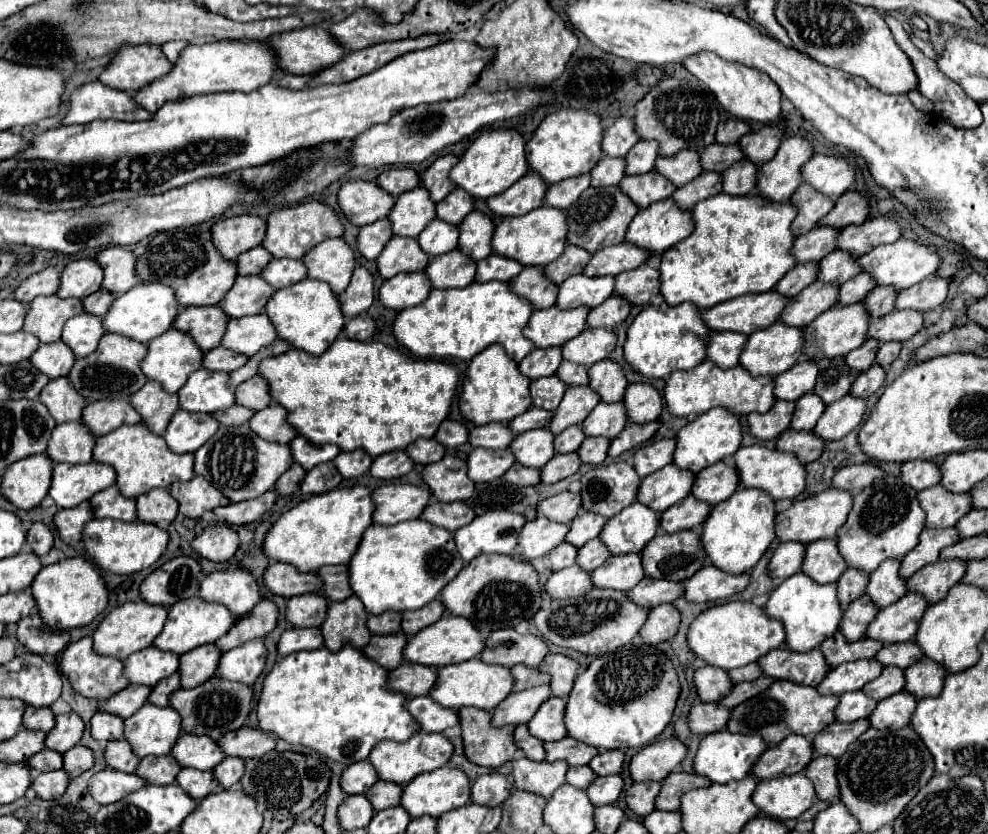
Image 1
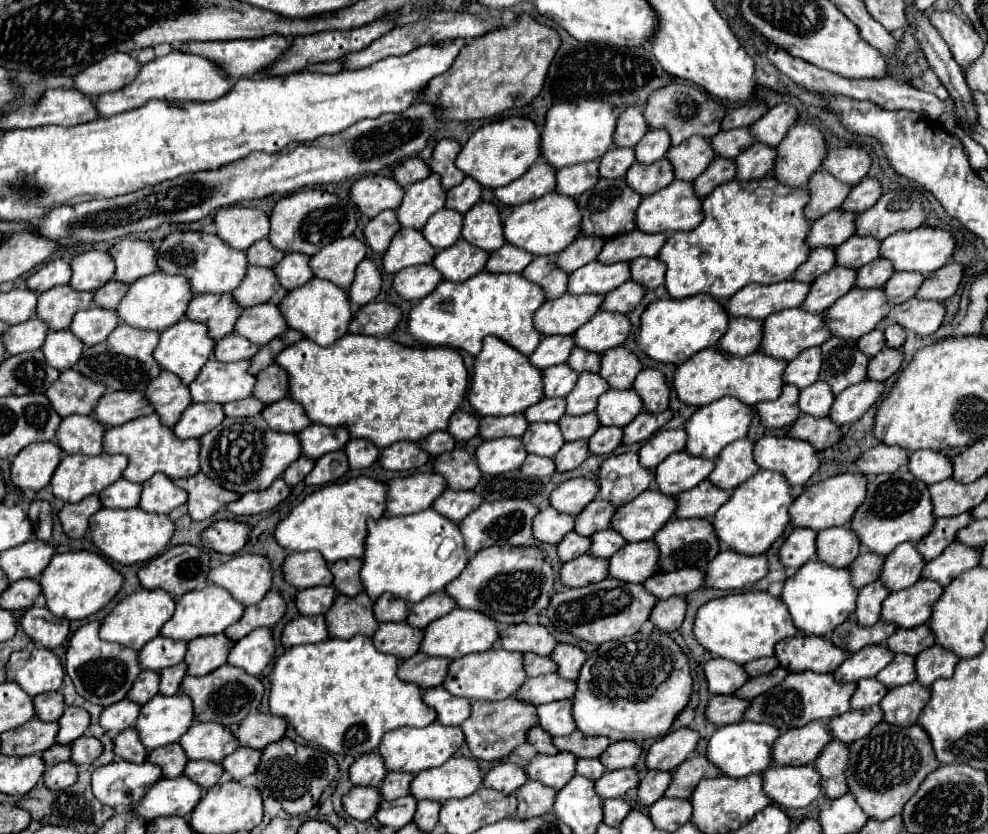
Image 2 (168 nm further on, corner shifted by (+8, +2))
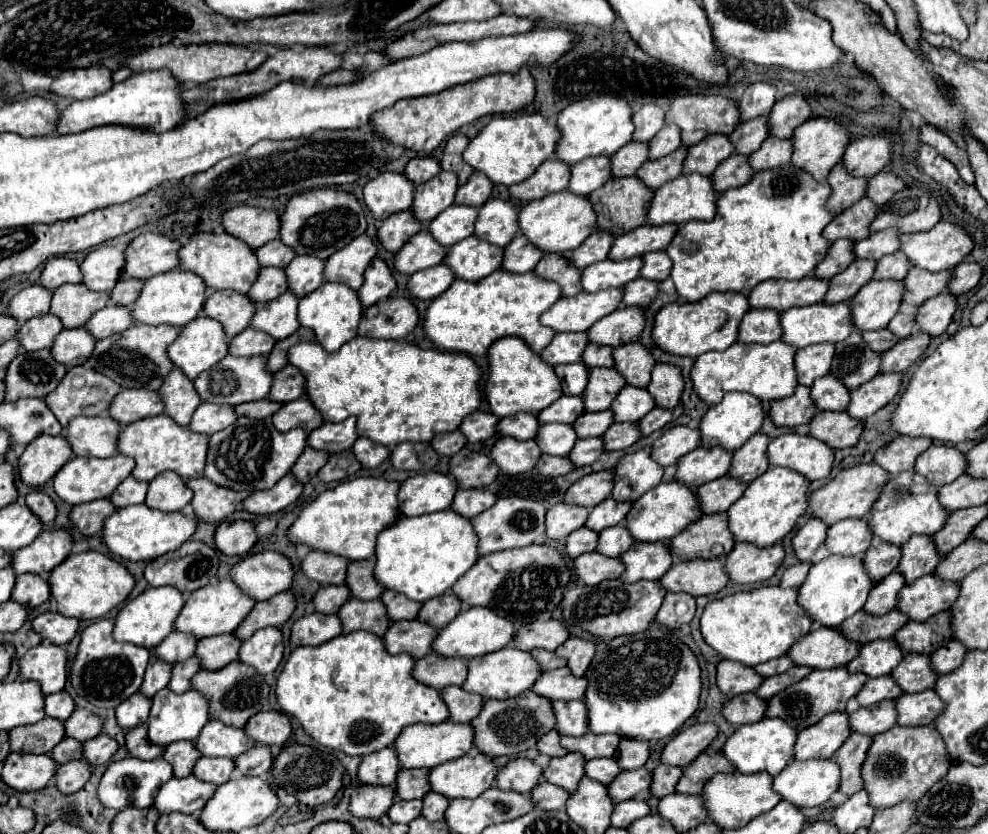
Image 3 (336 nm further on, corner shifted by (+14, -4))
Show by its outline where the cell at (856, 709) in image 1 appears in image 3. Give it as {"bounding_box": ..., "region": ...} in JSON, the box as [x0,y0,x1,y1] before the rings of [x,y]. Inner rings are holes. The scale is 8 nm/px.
{"bounding_box":[857,675,903,707],"region":[[[885,675],[885,677],[875,677],[875,679],[869,679],[861,693],[857,693],[857,701],[861,707],[871,707],[883,699],[897,699],[903,691],[899,689],[899,685],[895,683],[895,679],[891,675]]]}

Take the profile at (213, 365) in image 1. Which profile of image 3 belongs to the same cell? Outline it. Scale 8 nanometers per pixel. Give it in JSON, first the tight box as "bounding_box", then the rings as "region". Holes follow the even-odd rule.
{"bounding_box":[229,327,277,357],"region":[[[247,327],[243,333],[231,339],[229,353],[237,357],[251,357],[251,355],[269,355],[277,339],[269,337],[267,333]]]}

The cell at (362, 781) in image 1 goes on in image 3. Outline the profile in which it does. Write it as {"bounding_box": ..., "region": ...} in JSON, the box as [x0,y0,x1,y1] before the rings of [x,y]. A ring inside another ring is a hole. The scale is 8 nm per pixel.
{"bounding_box":[359,747,401,785],"region":[[[385,747],[363,757],[359,765],[359,779],[369,785],[393,785],[399,771],[401,765],[397,761],[397,751],[393,747]]]}

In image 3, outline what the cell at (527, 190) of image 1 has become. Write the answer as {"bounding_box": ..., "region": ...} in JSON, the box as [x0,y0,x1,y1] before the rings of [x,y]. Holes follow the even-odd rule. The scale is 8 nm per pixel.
{"bounding_box":[509,159,569,201],"region":[[[547,159],[529,179],[509,187],[511,195],[519,201],[533,201],[541,199],[549,193],[563,191],[569,185],[569,165],[565,165],[559,159]]]}

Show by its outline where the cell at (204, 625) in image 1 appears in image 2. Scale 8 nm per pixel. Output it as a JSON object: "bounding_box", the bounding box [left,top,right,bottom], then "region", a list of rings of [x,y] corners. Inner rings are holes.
{"bounding_box":[161,585,245,641],"region":[[[207,585],[201,591],[189,591],[181,599],[177,599],[175,615],[169,619],[167,625],[163,625],[161,635],[171,637],[175,641],[191,641],[201,635],[217,635],[217,633],[223,633],[231,623],[239,621],[243,615],[243,609],[245,607],[237,603],[223,587]]]}

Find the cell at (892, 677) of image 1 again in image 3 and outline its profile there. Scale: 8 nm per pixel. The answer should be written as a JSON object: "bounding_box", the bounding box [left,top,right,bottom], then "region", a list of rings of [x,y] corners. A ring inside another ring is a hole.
{"bounding_box":[891,653,937,693],"region":[[[907,653],[891,675],[905,693],[919,693],[925,689],[933,689],[933,685],[937,683],[937,673],[931,667],[929,655],[919,653]]]}

